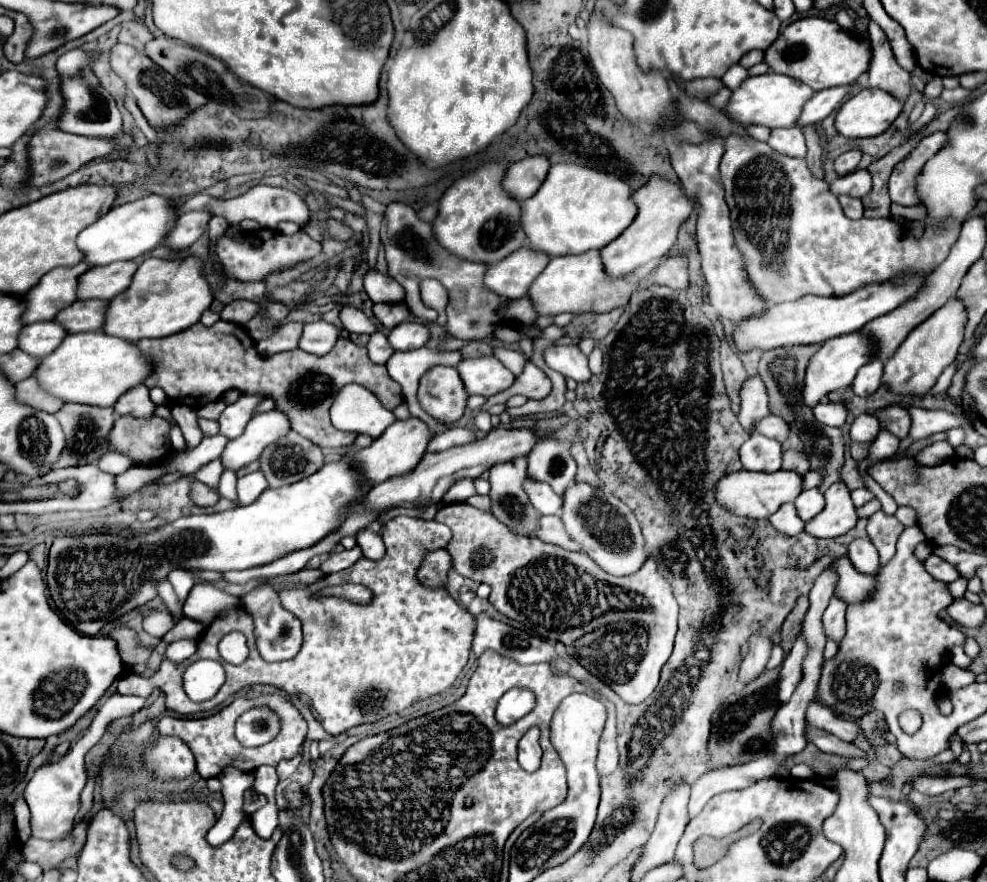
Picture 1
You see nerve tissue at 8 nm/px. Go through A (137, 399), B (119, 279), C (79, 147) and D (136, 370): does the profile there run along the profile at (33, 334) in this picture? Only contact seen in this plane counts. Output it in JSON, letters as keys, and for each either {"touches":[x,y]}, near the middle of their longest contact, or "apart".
{"A":"apart","B":"apart","C":"apart","D":{"touches":[56,348]}}

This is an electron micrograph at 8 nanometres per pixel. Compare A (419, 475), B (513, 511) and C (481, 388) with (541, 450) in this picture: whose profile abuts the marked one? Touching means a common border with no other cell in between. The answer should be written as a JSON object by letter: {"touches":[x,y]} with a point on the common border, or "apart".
{"A":{"touches":[532,446]},"B":{"touches":[526,467]},"C":"apart"}

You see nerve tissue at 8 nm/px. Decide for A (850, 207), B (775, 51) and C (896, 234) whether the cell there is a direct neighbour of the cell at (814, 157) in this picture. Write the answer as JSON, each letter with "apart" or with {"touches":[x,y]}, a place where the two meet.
{"A":"apart","B":"apart","C":{"touches":[810,171]}}

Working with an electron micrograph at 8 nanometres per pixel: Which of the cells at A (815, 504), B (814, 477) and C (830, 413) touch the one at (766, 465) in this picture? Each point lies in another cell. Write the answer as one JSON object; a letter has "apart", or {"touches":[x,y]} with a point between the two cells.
{"A":"apart","B":"apart","C":"apart"}

